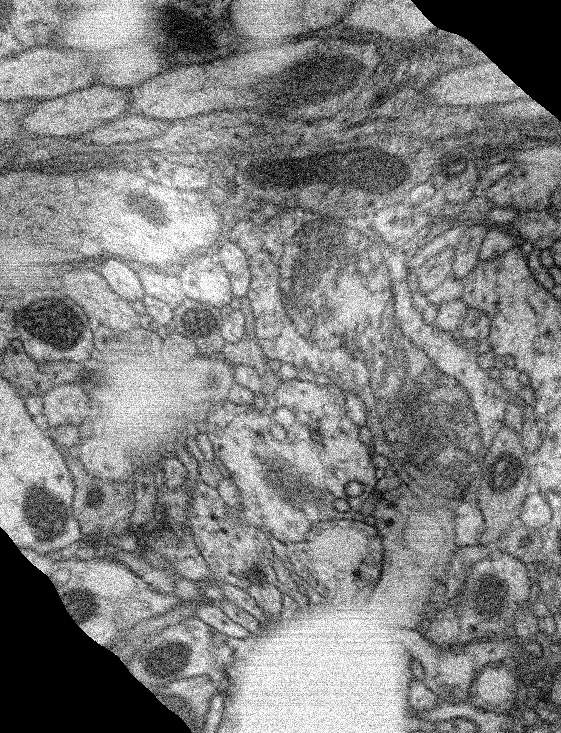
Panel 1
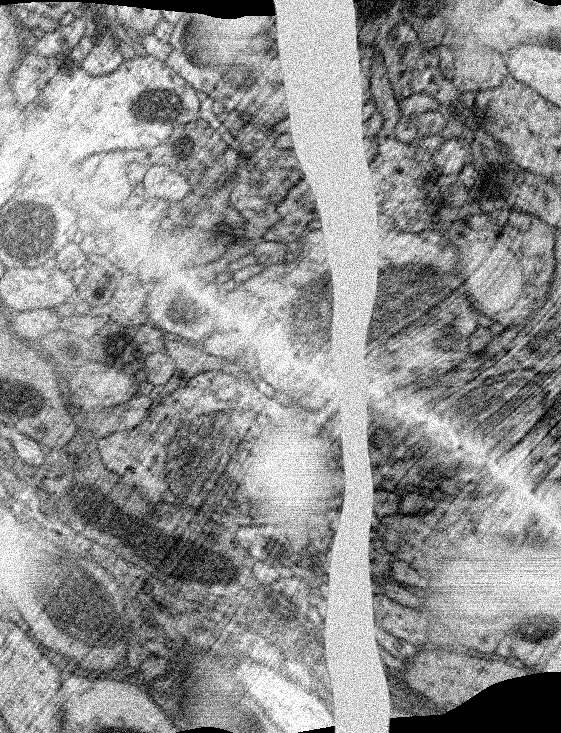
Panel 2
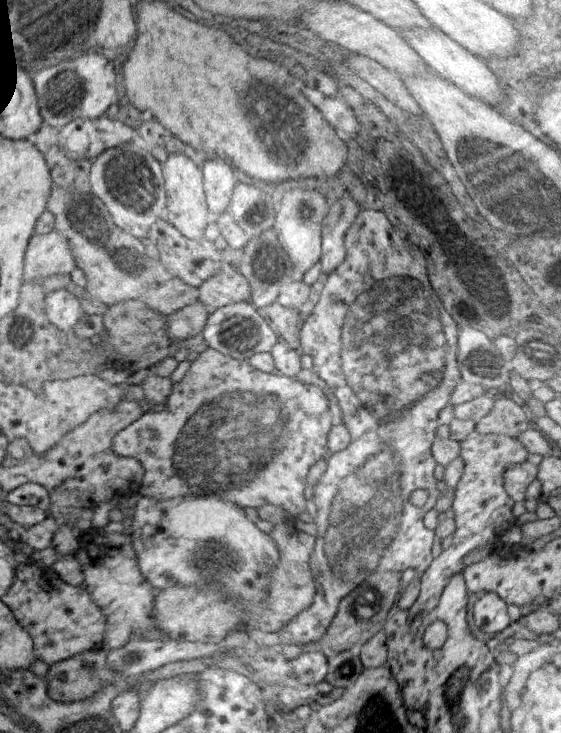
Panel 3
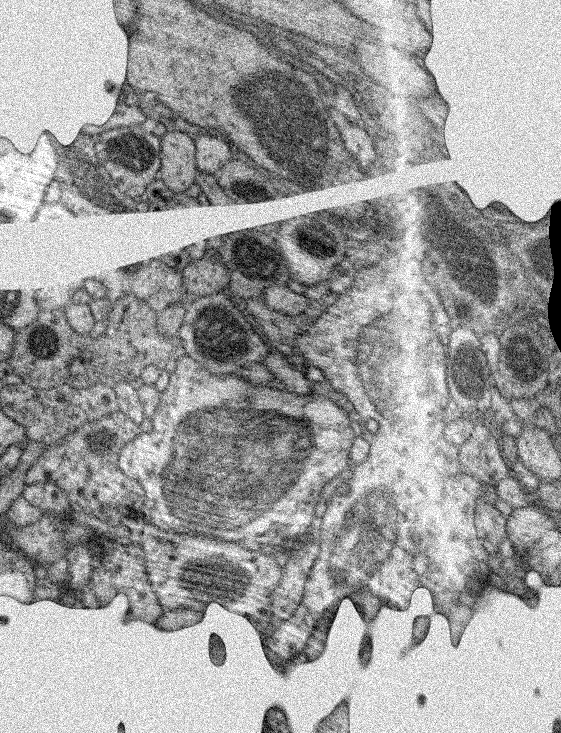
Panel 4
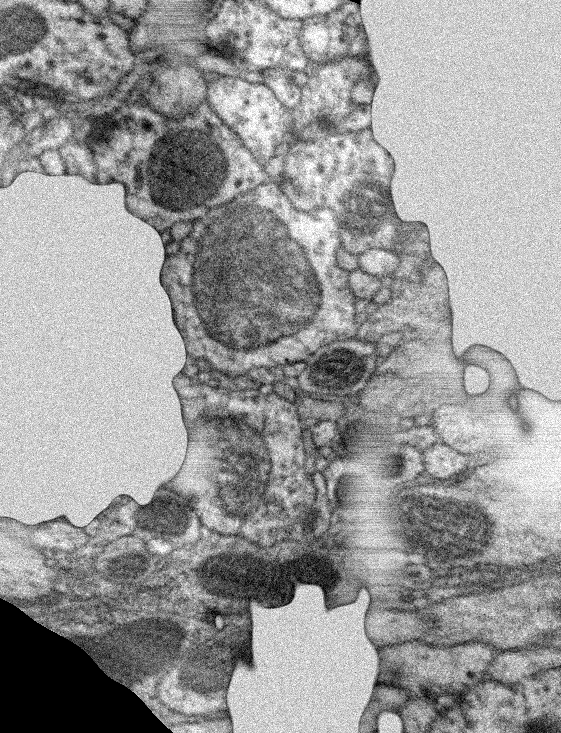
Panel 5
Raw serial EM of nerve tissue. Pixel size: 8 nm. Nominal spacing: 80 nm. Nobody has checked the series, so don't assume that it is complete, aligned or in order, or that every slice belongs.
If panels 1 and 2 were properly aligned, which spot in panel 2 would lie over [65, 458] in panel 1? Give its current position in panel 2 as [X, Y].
[143, 150]

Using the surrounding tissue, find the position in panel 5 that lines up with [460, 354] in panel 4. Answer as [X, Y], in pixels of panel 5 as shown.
[177, 515]

